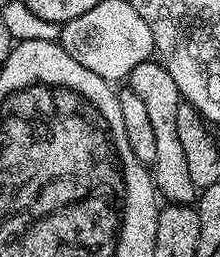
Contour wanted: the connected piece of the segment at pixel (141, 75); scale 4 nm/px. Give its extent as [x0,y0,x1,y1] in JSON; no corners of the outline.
[127,60,199,204]

